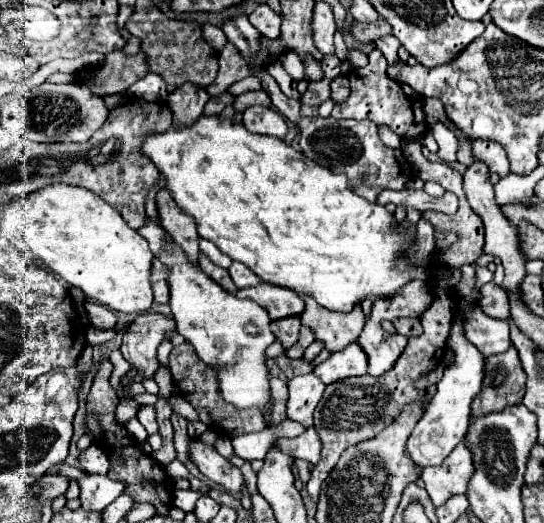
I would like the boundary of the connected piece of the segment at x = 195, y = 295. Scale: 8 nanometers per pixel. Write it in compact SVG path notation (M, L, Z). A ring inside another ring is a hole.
M171 243L171 247L173 251L169 249L169 255L165 255L165 263L169 263L171 311L177 321L177 333L181 333L195 347L197 355L207 365L217 367L221 395L227 403L239 409L259 407L263 411L271 397L265 349L275 341L267 311L251 299L237 299L235 295L229 295L207 275L203 275L201 269L191 265L175 243ZM249 323L257 325L255 335L249 335L245 331Z

